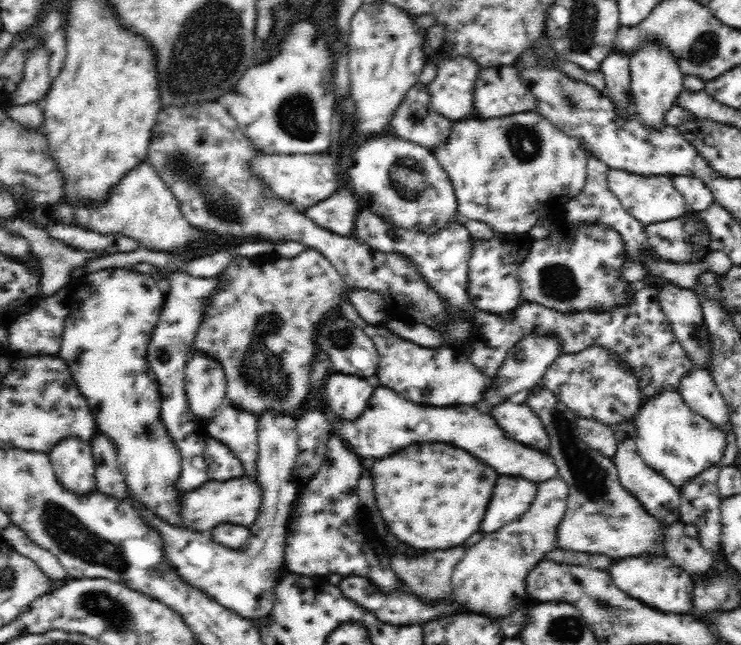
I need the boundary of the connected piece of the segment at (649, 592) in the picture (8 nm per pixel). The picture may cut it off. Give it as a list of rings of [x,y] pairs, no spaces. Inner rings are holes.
[[[664,553],[627,556],[607,569],[614,584],[628,596],[663,614],[689,615],[692,608],[693,579],[688,571],[674,564]]]

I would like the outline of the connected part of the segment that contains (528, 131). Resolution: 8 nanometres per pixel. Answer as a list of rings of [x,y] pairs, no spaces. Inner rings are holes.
[[[535,111],[500,118],[473,115],[453,120],[448,140],[435,146],[432,151],[450,177],[459,216],[468,221],[486,222],[505,235],[528,233],[538,222],[538,217],[548,214],[553,206],[564,208],[569,200],[582,194],[588,180],[588,154],[583,144],[558,130]]]

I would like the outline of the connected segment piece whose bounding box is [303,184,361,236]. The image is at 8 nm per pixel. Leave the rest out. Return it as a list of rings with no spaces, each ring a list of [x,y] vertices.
[[[346,184],[336,194],[303,210],[318,226],[336,234],[352,236],[355,218],[361,208],[360,200]]]

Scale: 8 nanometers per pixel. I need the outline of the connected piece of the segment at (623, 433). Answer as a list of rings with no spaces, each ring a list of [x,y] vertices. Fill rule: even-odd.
[[[619,422],[615,425],[610,425],[610,428],[614,431],[616,440],[618,441],[617,451],[612,456],[612,461],[618,472],[620,485],[641,504],[641,507],[650,516],[658,518],[657,521],[663,524],[663,528],[670,528],[672,522],[681,520],[679,511],[680,489],[672,482],[669,482],[668,478],[665,478],[662,474],[658,474],[654,468],[644,461],[644,457],[640,456],[635,441],[636,427],[633,422]]]

